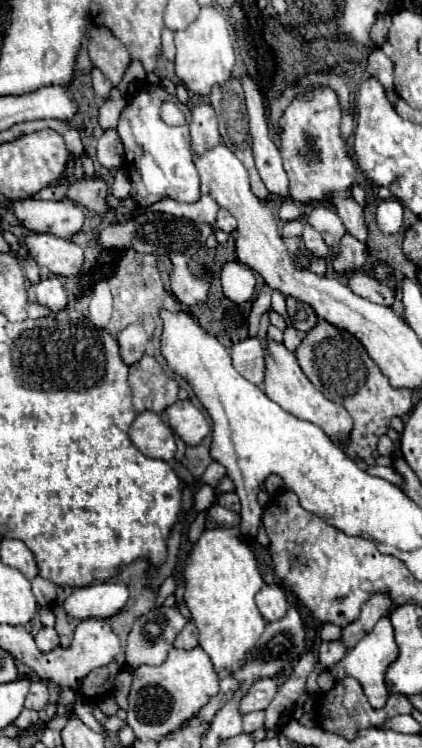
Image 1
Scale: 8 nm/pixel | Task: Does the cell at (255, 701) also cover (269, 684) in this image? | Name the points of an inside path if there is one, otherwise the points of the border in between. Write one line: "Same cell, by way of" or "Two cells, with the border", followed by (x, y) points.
Same cell, by way of (266, 699)

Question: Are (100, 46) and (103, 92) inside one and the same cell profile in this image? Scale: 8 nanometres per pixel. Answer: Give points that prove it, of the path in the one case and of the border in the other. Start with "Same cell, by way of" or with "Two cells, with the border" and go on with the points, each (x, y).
Two cells, with the border (92, 66), (95, 66), (97, 67), (97, 69), (100, 69), (105, 74), (105, 77), (107, 77), (107, 79), (109, 79), (109, 81), (114, 86)

